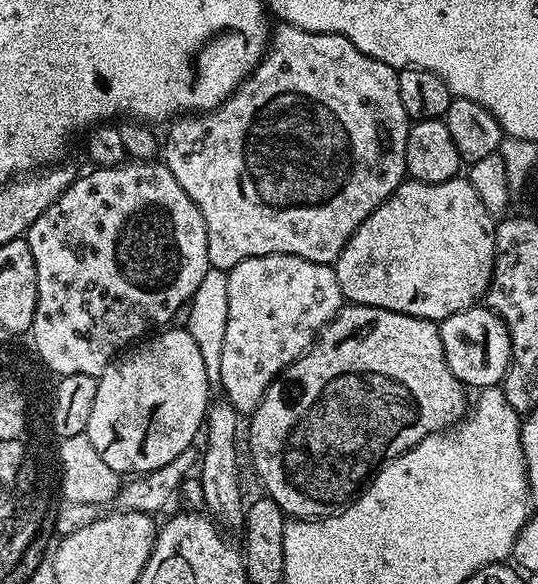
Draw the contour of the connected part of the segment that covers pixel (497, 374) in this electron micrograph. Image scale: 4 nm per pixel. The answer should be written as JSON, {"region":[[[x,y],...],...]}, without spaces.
{"region":[[[486,306],[466,308],[438,321],[438,326],[441,346],[445,346],[445,362],[449,362],[449,370],[464,386],[482,390],[502,385],[511,361],[511,343],[505,322],[494,310]]]}

